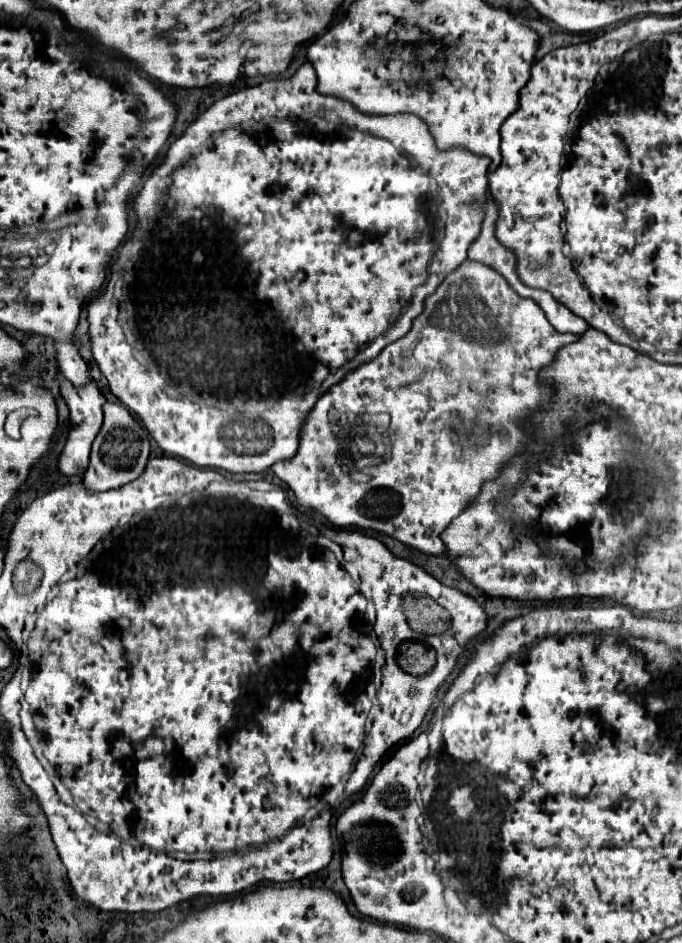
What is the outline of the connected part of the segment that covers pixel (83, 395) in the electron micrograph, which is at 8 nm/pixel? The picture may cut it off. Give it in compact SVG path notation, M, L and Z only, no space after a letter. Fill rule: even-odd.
M59 379L59 387L61 387L61 395L65 397L69 411L71 411L71 431L65 443L63 453L59 455L59 471L67 477L71 475L83 475L85 469L89 467L89 453L91 453L91 445L101 429L101 421L103 421L103 405L105 405L105 397L101 395L101 391L97 389L97 385L93 381L89 381L85 387L75 389L69 381Z

